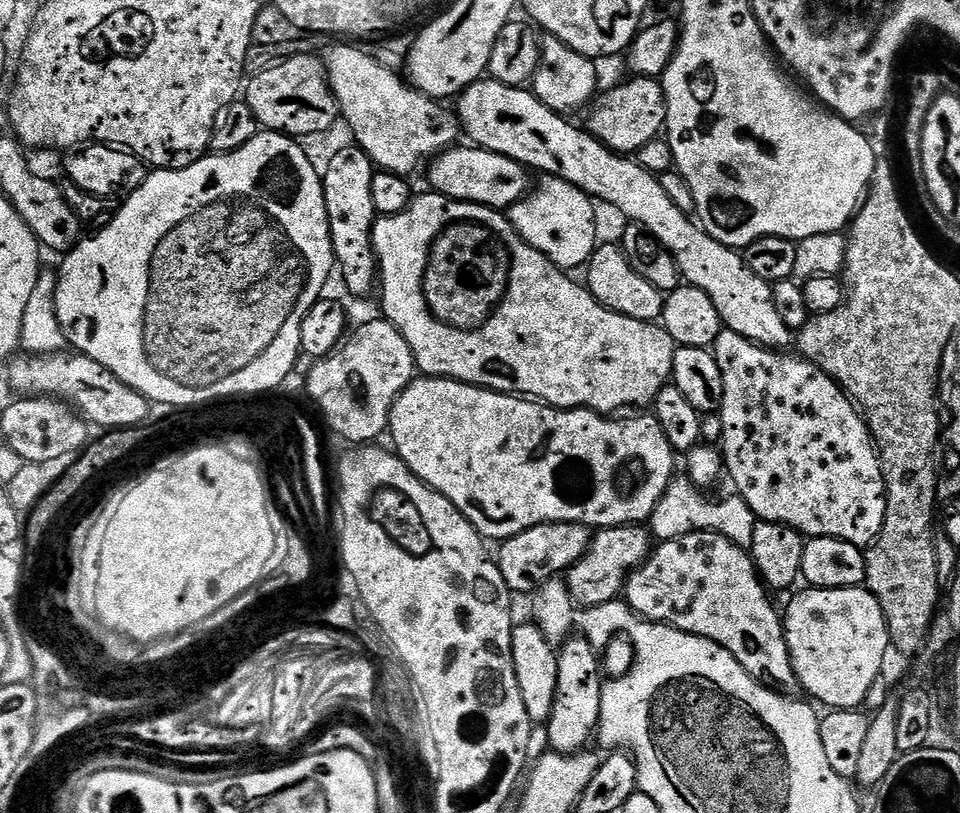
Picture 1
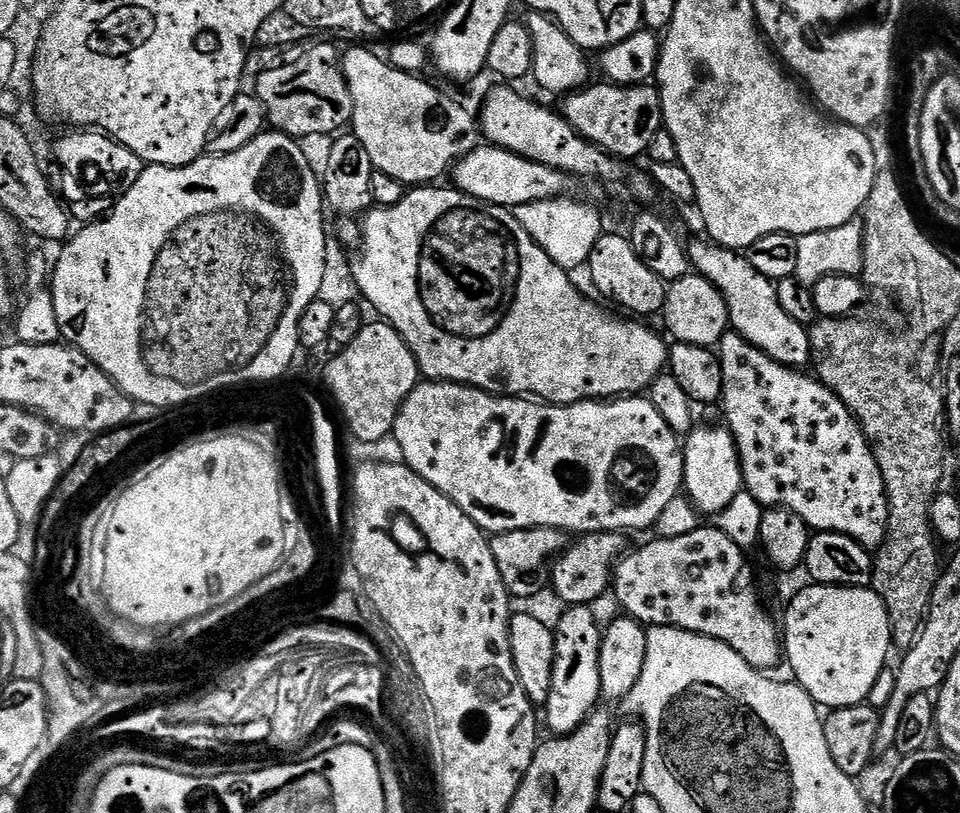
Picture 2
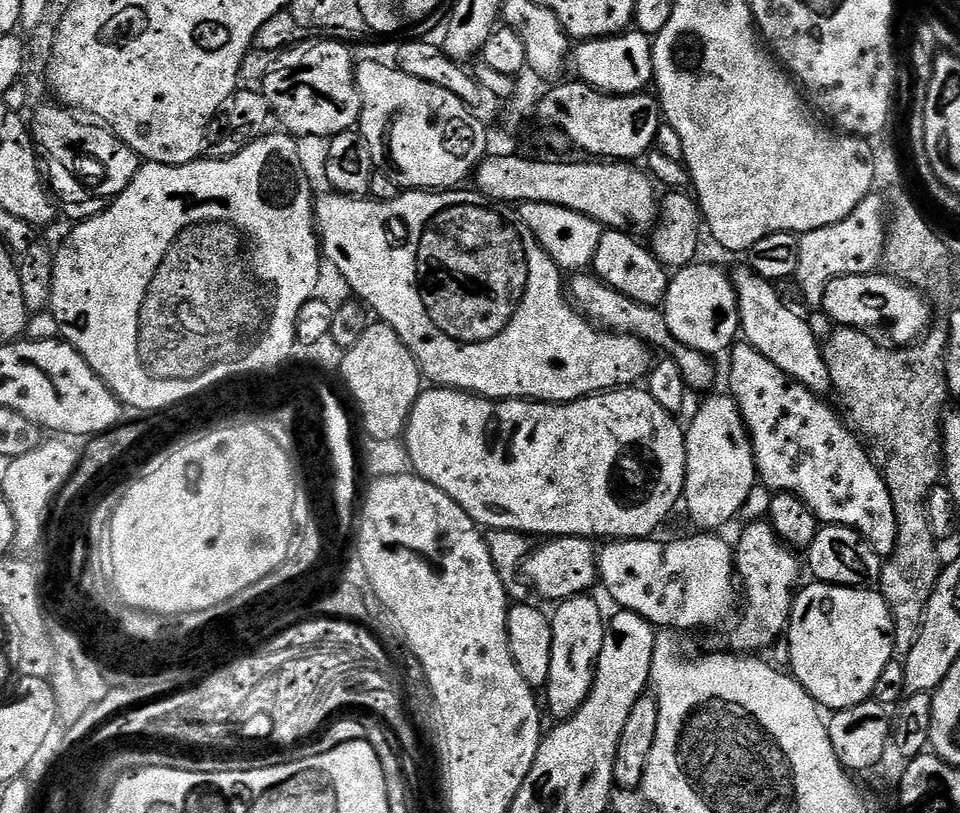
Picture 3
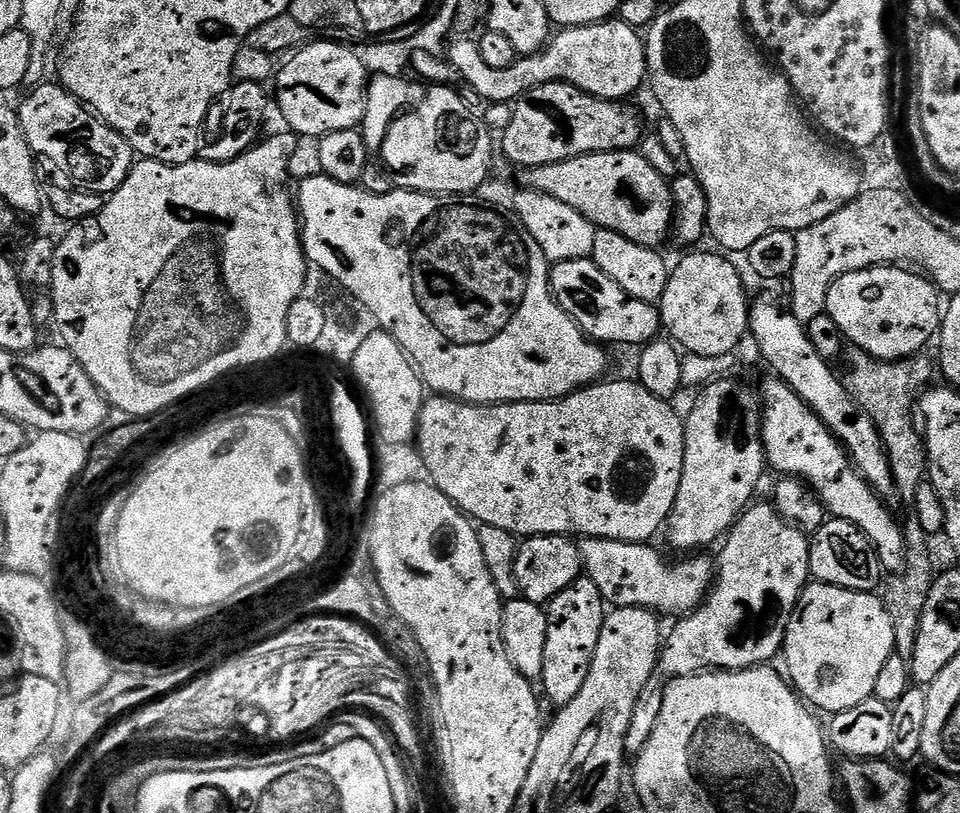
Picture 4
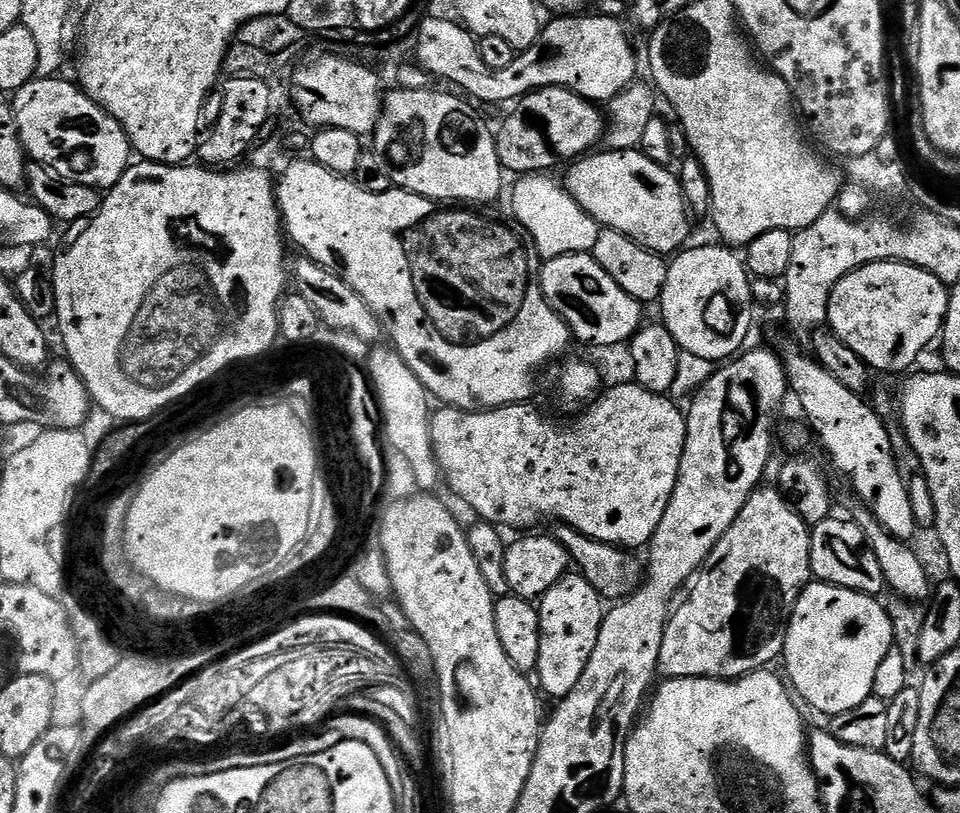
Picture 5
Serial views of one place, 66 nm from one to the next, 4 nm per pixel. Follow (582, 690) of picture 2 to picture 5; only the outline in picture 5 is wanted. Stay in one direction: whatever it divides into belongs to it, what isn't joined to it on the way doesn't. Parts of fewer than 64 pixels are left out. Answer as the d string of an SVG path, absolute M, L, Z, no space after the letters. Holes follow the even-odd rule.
M572 579L560 580L548 592L547 599L556 603L556 629L552 632L552 640L548 634L541 635L540 657L534 673L539 691L545 697L553 696L553 701L556 702L569 696L579 686L582 674L586 674L586 666L594 654L594 646L598 646L598 634L600 627L604 625L606 611L606 604L600 592L594 590L588 580Z

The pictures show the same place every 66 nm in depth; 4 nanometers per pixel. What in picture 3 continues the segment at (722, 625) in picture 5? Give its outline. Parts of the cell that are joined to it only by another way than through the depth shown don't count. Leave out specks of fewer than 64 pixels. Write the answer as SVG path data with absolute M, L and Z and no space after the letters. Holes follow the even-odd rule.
M777 492L770 502L767 522L752 522L734 544L736 575L742 581L742 608L744 617L728 636L733 653L756 654L759 648L768 648L776 639L785 635L788 619L792 617L792 602L798 591L796 579L802 572L802 564L780 540L792 548L806 550L814 542L822 525L815 514L798 497L789 492ZM768 523L772 523L772 528ZM776 531L776 532L775 532Z

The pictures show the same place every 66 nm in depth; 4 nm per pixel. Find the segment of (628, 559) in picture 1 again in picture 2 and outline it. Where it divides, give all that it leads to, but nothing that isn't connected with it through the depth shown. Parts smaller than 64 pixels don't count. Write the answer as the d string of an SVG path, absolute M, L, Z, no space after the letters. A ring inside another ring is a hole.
M594 532L584 534L577 542L569 543L568 547L552 561L552 592L564 606L592 606L595 600L605 591L609 591L612 573L618 561L625 555L625 537L618 532Z

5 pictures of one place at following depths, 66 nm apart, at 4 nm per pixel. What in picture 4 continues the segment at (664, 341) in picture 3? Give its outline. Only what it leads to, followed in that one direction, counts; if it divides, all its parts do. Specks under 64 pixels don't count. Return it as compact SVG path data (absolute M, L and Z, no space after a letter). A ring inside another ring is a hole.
M590 258L557 261L549 271L549 284L557 304L579 325L585 336L597 343L641 348L661 335L663 320L659 309L640 299L630 298Z

